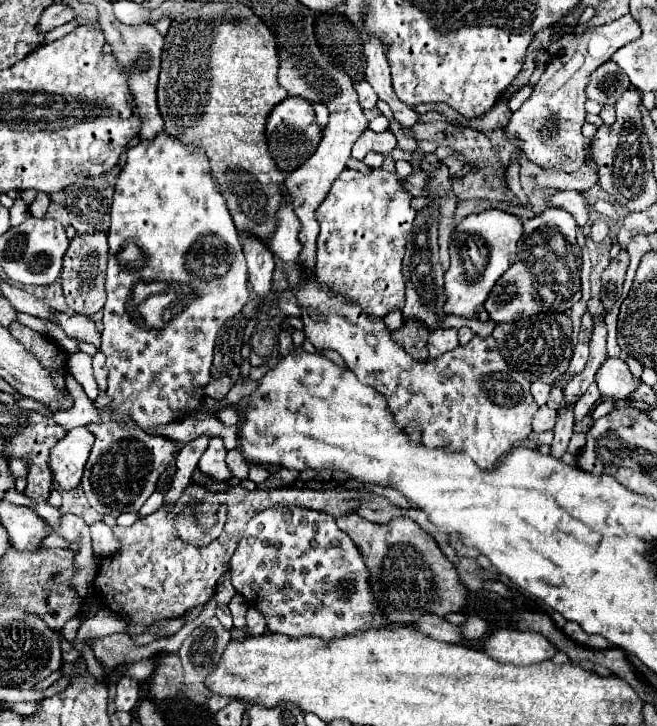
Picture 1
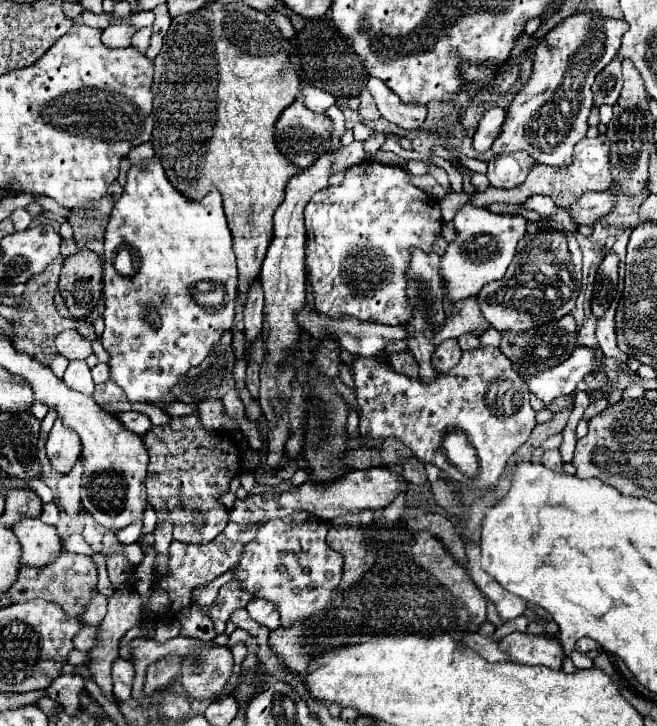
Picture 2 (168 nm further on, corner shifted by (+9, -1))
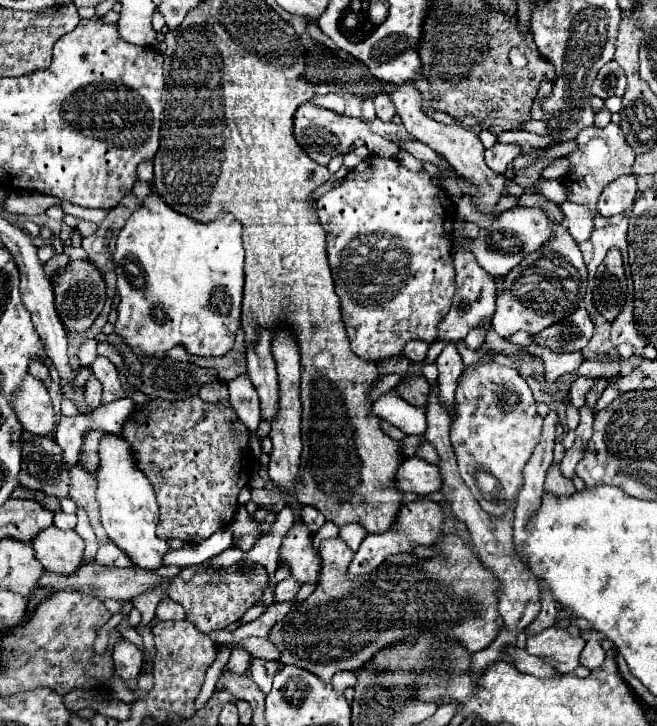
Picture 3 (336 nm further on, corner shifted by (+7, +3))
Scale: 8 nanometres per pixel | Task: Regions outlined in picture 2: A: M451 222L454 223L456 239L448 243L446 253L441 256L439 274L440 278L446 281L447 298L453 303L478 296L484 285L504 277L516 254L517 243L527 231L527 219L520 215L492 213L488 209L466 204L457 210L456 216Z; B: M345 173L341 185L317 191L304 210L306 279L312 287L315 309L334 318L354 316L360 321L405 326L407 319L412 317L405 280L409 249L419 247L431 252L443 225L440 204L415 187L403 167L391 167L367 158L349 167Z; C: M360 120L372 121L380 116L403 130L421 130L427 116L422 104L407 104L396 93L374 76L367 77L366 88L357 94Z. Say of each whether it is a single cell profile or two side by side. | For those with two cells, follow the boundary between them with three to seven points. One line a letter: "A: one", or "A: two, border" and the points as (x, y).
A: one
B: one
C: two, border (366, 87), (373, 101), (381, 115)

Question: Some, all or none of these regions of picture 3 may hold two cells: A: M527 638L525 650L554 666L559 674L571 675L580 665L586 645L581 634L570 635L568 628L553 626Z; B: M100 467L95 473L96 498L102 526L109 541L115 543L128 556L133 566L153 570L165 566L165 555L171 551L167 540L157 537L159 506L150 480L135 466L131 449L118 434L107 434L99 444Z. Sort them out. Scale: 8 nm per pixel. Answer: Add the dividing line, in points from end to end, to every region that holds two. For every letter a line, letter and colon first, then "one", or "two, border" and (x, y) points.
A: one
B: one

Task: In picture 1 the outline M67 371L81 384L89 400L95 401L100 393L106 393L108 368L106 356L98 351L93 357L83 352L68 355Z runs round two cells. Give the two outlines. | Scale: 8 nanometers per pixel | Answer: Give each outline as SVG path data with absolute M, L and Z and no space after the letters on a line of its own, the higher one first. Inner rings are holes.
M81 351L67 357L67 371L71 372L75 380L81 384L89 400L95 401L99 397L100 391L94 378L92 357Z
M98 351L92 357L92 368L94 372L94 378L99 385L100 393L106 393L108 385L108 368L106 366L106 356L102 352Z

